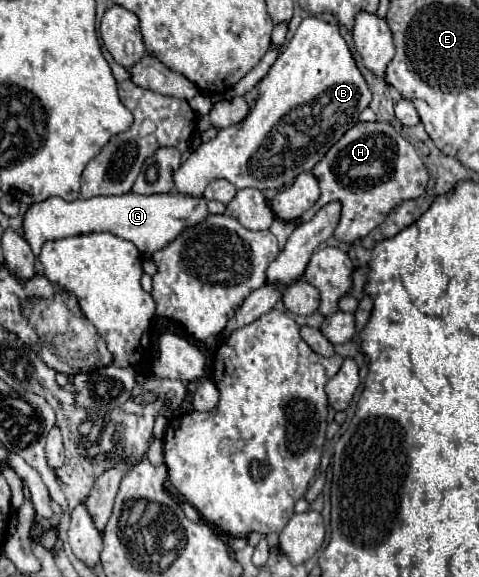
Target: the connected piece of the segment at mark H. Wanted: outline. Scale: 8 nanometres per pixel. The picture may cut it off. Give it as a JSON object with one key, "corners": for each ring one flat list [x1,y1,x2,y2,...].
{"corners":[[355,123,327,153,325,157,315,165,313,175,319,181,319,189,321,189,321,197,319,201,301,217,301,221,311,221,311,217,327,203,331,201,339,201,341,203,341,217,339,223,335,227,335,237,355,243,361,237,365,237,369,231,373,231,375,227,379,227,389,213,403,201,407,199,417,199,425,193,427,187,427,169,421,161,421,157,417,155,417,151,413,149,413,145,397,131,393,129,389,123]]}

